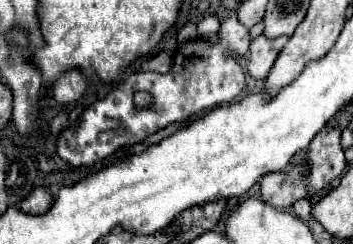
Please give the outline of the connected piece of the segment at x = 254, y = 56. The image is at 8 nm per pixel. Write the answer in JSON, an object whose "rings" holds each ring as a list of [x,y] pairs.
{"rings":[[[259,35],[255,41],[251,41],[251,47],[249,47],[251,55],[249,55],[249,63],[247,63],[247,71],[251,73],[251,77],[265,79],[285,43],[287,43],[287,37],[265,39],[263,35]]]}

